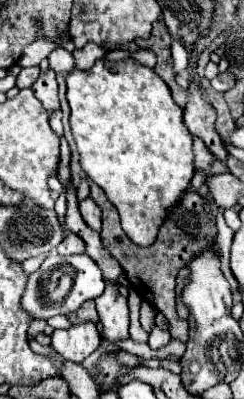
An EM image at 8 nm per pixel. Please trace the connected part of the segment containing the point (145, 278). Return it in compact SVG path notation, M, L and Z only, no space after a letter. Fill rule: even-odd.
M90 181L90 197L102 209L102 243L104 243L104 247L118 259L118 263L122 265L122 269L128 275L128 281L138 291L138 295L168 319L170 335L178 341L186 341L188 323L178 319L178 315L176 315L176 293L174 293L176 275L178 275L178 269L184 267L194 257L194 253L198 253L200 249L204 249L206 245L210 245L214 241L214 235L216 235L216 221L214 221L216 205L206 201L202 195L192 193L188 189L184 193L182 201L178 203L178 207L168 215L166 223L162 225L156 243L150 245L150 247L138 247L120 229L120 215L118 215L116 207L108 201L104 191L94 181Z

